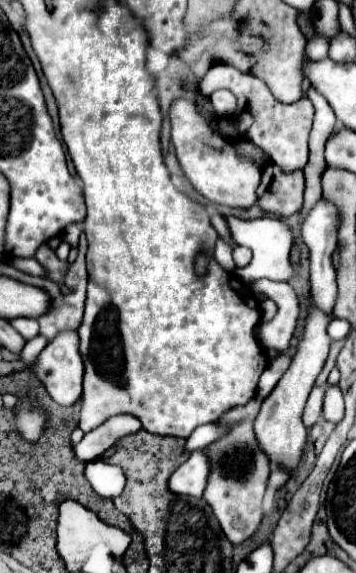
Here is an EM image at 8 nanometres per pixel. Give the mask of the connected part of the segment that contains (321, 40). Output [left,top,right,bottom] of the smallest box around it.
[306,33,328,61]

